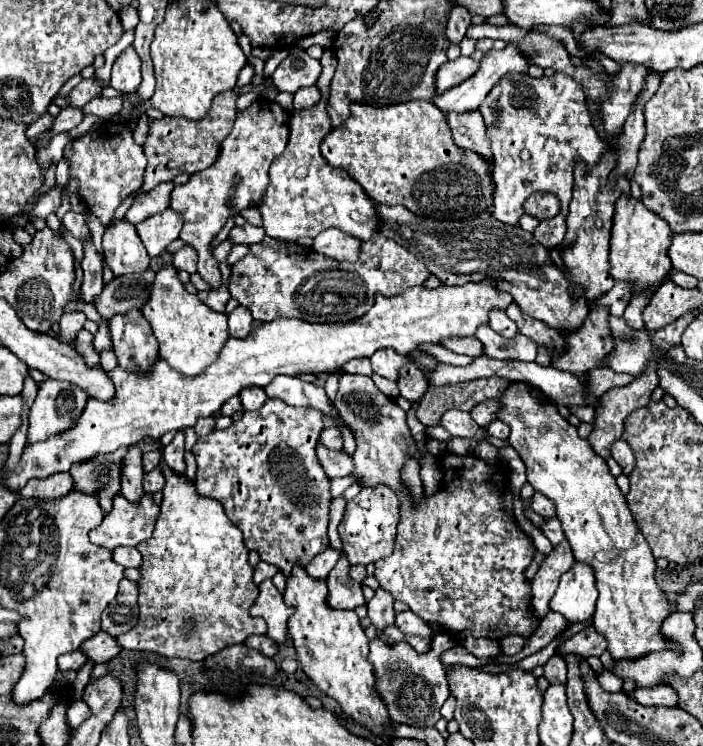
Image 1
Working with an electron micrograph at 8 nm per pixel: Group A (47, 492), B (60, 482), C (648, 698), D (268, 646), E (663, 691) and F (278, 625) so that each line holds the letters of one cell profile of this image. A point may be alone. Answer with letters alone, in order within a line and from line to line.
A B
C E
D
F

